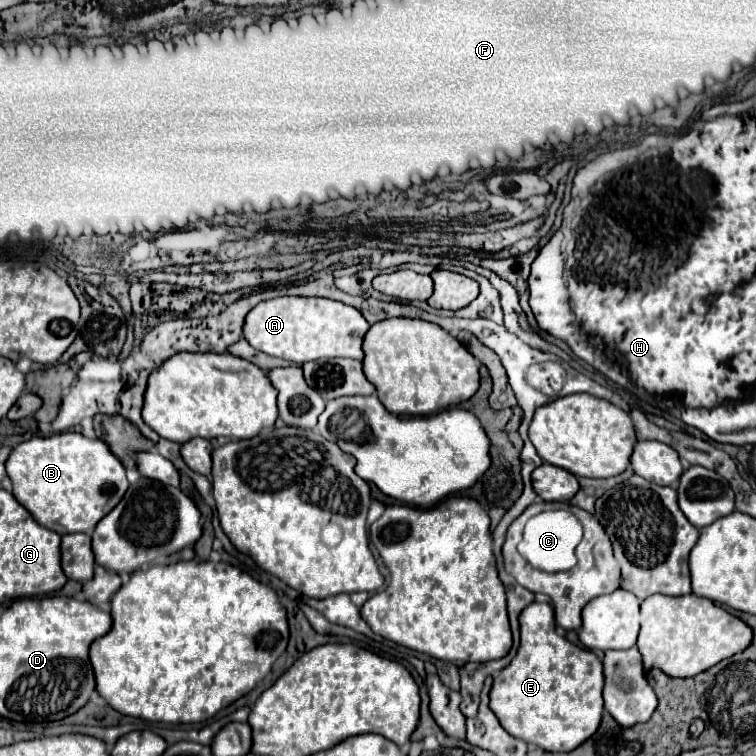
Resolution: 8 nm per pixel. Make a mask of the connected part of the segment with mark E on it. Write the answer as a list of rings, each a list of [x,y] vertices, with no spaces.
[[[532,602],[522,614],[520,614],[520,648],[516,658],[494,678],[492,690],[490,690],[490,708],[496,712],[500,724],[504,724],[504,730],[516,738],[522,738],[526,742],[534,742],[540,748],[548,752],[570,752],[578,748],[588,736],[596,732],[602,720],[602,686],[604,686],[604,674],[602,674],[602,662],[600,658],[584,650],[572,642],[568,642],[564,636],[556,634],[554,624],[554,610],[550,604]]]

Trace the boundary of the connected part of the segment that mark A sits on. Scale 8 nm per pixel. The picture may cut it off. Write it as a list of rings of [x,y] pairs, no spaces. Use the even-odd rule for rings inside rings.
[[[282,296],[274,300],[260,302],[246,316],[244,338],[260,352],[284,358],[296,364],[304,364],[318,358],[356,358],[362,360],[362,340],[368,332],[370,324],[360,314],[360,310],[346,306],[328,298],[298,298],[298,296]]]

